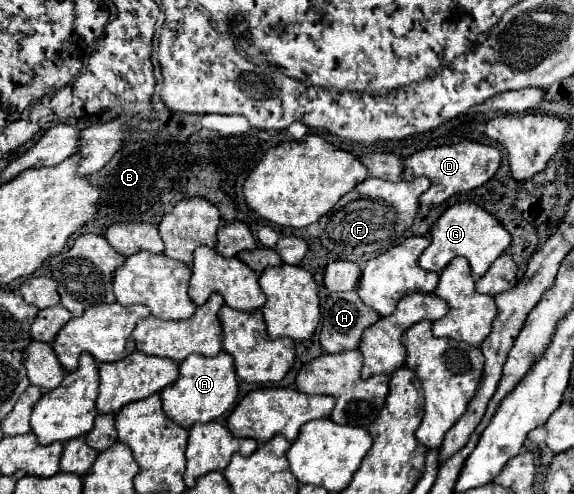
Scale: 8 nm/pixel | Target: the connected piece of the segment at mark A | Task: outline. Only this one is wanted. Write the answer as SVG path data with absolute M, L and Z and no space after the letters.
M220 352L216 358L186 358L180 364L180 376L176 382L168 384L162 392L162 408L172 422L176 422L182 428L190 428L198 422L212 422L220 418L238 396L238 378L232 374L232 358L228 354Z

